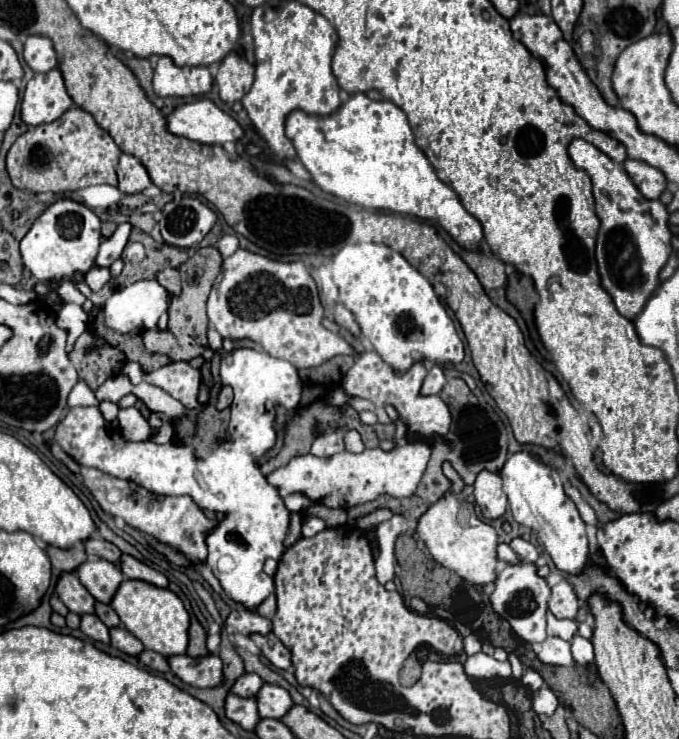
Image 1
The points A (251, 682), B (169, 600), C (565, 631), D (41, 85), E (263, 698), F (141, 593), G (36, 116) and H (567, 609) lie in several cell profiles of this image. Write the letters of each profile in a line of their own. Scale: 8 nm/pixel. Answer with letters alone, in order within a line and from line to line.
A
B F
C
D G
E
H

